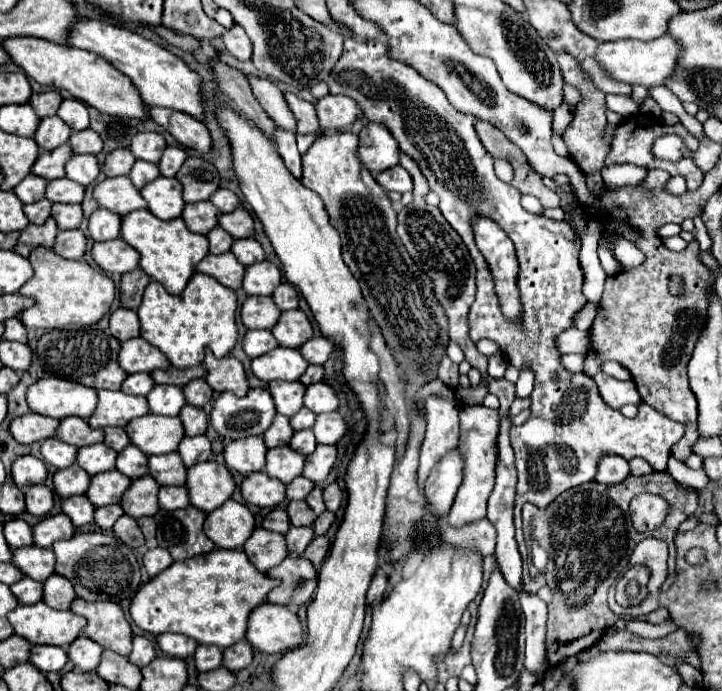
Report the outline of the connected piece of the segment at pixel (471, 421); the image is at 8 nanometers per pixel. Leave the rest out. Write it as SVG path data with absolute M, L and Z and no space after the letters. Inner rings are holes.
M461 404L459 418L461 418L459 450L465 456L465 468L463 468L463 482L459 486L455 504L447 516L447 522L453 528L461 528L465 524L473 524L473 522L485 518L487 498L495 484L495 460L497 460L495 444L497 444L497 434L499 434L499 410Z

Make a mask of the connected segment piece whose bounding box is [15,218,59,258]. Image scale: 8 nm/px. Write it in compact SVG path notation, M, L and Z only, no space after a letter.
M49 218L49 220L47 220L45 224L41 224L41 226L29 224L29 226L21 232L19 242L17 242L17 246L15 246L15 252L27 258L35 246L47 246L47 248L51 248L51 246L55 244L57 230L59 230L59 228L57 228L57 222L55 222L53 218Z

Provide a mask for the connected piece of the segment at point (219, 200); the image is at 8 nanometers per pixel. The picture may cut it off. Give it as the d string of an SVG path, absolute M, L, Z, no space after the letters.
M219 188L209 200L211 200L215 206L219 206L219 212L231 212L231 210L235 210L235 208L231 208L231 206L239 206L237 194L233 194L231 190L223 190L223 188Z

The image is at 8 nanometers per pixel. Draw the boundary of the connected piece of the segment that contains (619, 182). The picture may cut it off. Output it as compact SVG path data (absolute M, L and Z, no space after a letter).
M613 164L605 166L601 176L603 182L609 182L611 186L637 186L647 174L647 168L635 166L635 164Z

